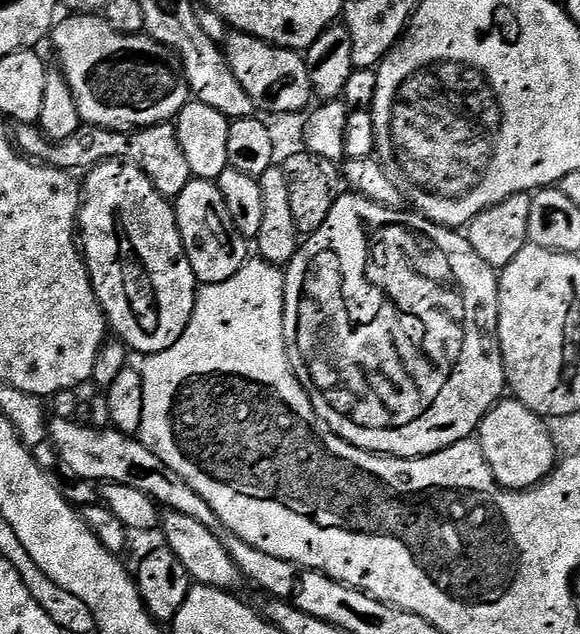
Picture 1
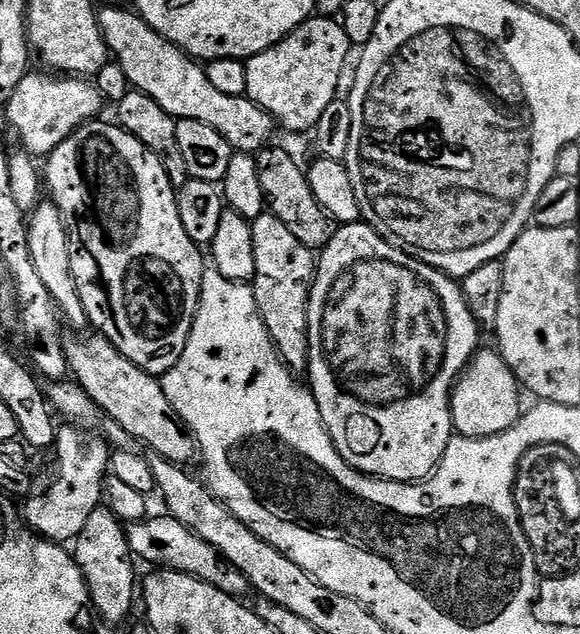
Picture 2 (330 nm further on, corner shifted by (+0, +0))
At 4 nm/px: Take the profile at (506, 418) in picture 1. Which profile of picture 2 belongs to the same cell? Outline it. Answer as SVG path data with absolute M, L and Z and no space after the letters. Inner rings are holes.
M481 347L467 368L460 373L452 389L452 426L455 435L466 438L486 438L510 430L521 418L518 410L520 382L506 366L499 351Z

